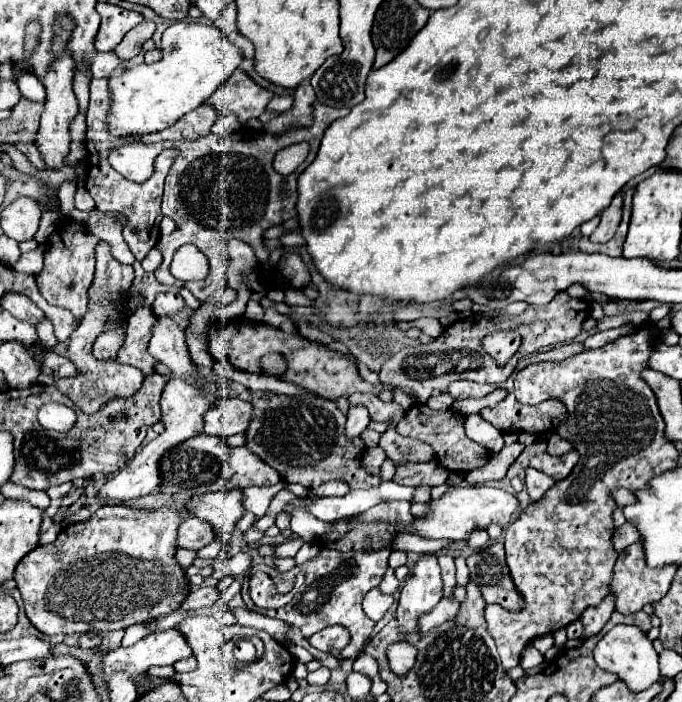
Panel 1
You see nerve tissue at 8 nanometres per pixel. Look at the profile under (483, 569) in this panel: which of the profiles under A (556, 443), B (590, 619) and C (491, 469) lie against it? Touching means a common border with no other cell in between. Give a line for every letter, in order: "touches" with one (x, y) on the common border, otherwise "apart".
A: apart
B: apart
C: apart

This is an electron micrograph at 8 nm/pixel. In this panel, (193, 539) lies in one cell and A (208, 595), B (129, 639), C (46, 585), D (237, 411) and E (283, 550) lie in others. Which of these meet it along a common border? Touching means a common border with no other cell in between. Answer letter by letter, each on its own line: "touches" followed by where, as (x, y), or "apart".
A: apart
B: apart
C: touches (176, 531)
D: apart
E: apart

